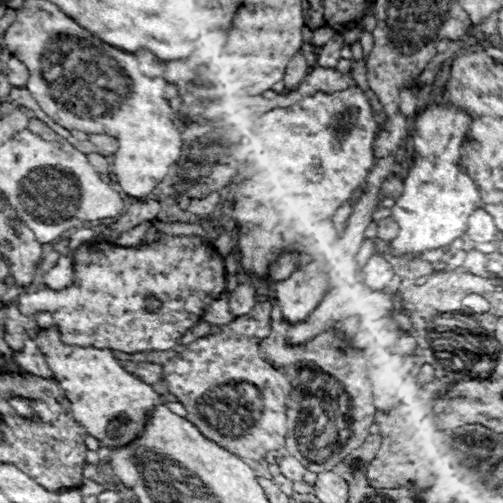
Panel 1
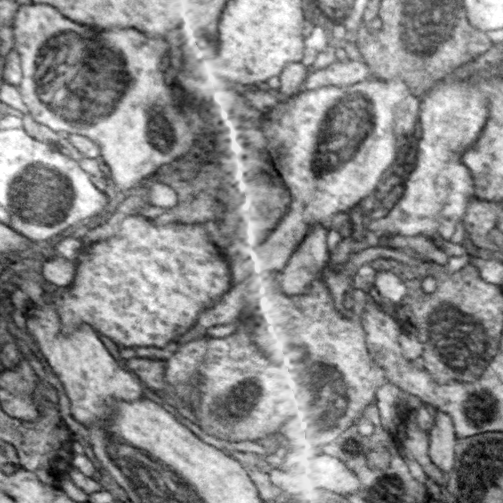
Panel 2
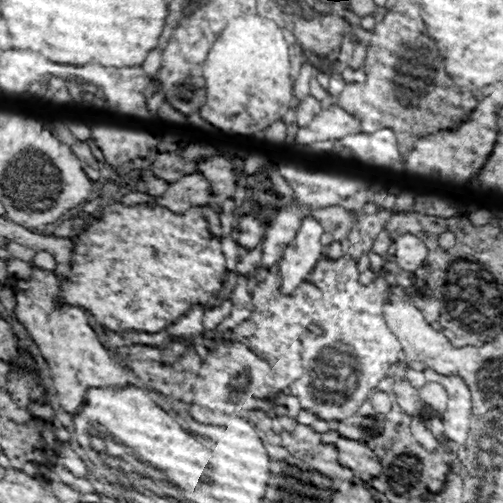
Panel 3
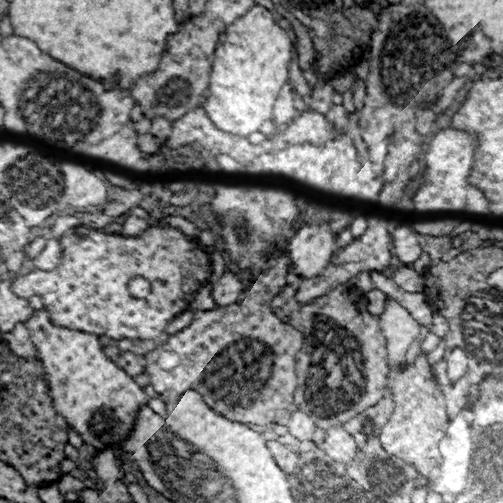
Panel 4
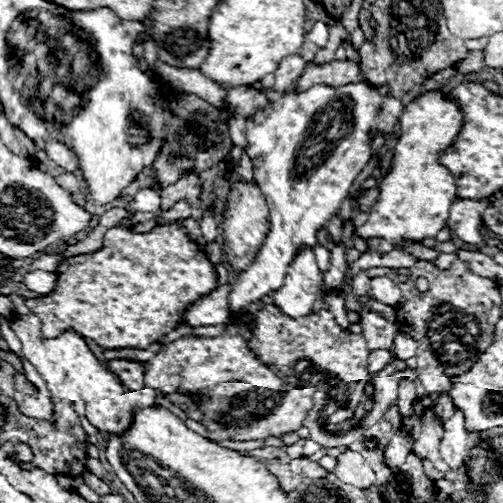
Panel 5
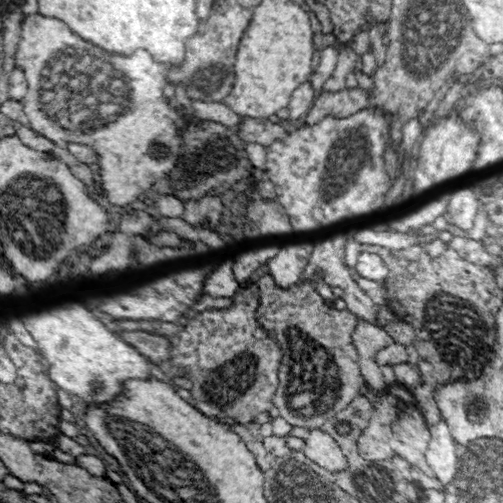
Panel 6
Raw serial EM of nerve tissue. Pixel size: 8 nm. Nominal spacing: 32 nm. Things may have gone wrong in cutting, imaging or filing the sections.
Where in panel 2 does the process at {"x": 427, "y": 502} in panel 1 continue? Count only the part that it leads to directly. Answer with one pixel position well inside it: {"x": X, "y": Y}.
{"x": 443, "y": 438}

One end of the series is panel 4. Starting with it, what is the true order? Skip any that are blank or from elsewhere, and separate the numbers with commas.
4, 1, 6, 5, 2, 3

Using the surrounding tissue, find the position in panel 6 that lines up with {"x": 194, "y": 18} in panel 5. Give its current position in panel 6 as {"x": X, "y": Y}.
{"x": 222, "y": 52}

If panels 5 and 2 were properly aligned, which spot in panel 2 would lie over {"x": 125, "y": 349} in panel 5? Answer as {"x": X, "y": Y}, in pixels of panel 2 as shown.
{"x": 143, "y": 349}

